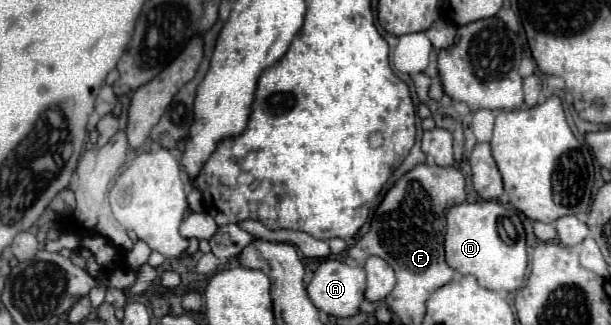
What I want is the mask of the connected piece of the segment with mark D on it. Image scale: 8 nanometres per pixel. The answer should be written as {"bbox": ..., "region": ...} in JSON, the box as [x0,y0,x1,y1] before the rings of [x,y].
{"bbox":[446,201,528,291],"region":[[[498,201],[460,203],[446,213],[446,263],[464,273],[474,275],[482,287],[490,291],[516,291],[524,285],[528,253],[526,233],[518,215],[512,215]]]}

